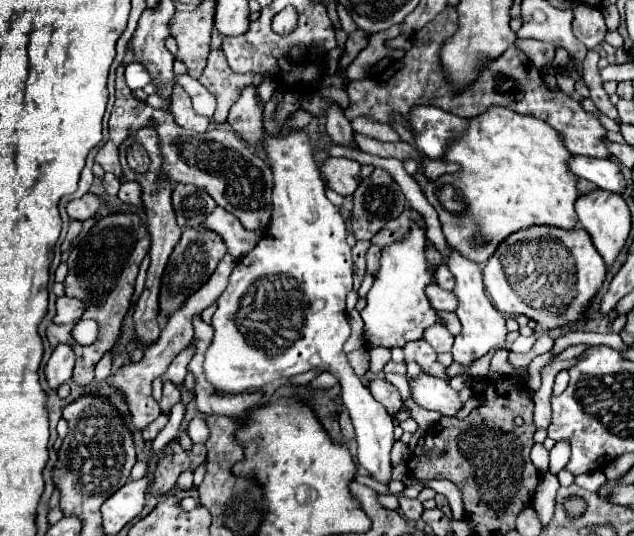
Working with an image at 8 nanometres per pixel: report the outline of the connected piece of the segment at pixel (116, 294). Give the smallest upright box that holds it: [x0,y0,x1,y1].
[64,213,150,387]

